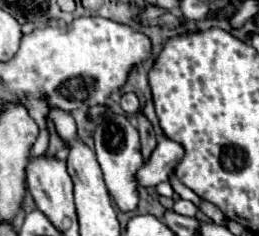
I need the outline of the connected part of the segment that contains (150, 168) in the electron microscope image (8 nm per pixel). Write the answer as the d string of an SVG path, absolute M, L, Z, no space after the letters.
M159 137L159 143L157 143L155 151L151 153L151 159L137 173L139 185L155 187L161 181L169 181L175 175L175 167L179 165L179 161L185 155L183 151L185 149L177 141L173 141L169 137Z

